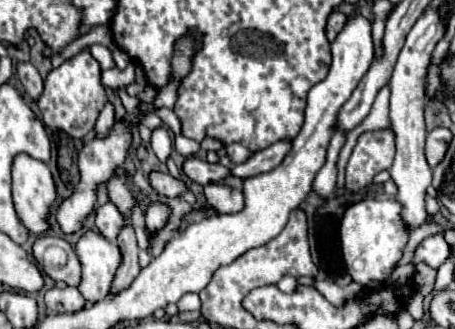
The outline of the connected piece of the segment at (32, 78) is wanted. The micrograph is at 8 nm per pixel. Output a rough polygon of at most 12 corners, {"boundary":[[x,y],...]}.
{"boundary":[[31,63],[17,65],[27,95],[37,101],[43,79]]}

